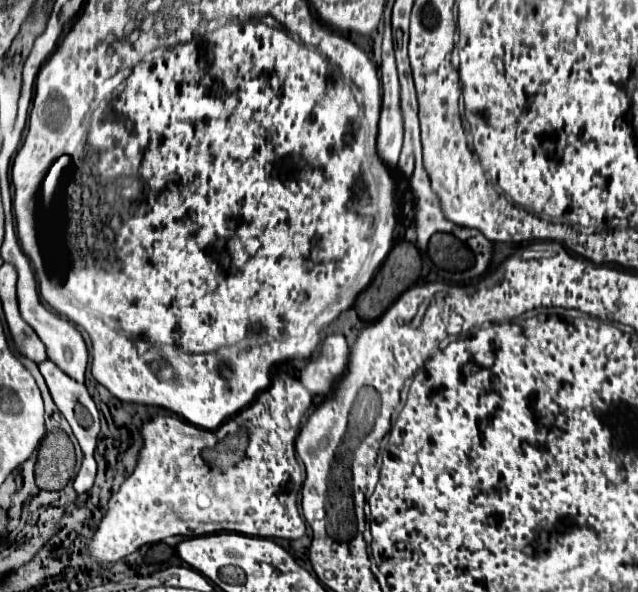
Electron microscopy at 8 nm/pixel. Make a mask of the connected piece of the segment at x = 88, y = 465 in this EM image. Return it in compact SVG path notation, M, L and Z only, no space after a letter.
M83 459L83 465L81 465L81 469L79 469L79 473L77 473L75 481L73 481L75 491L77 493L89 491L93 487L93 483L95 483L95 473L97 473L95 459Z

